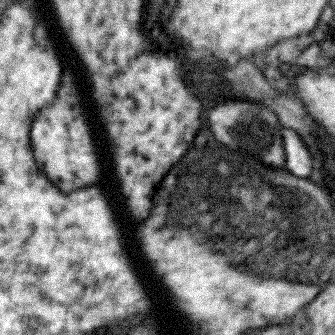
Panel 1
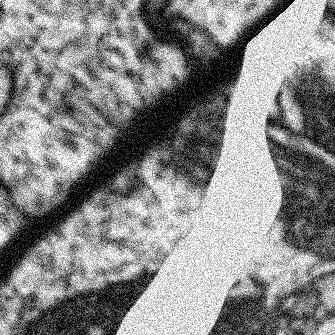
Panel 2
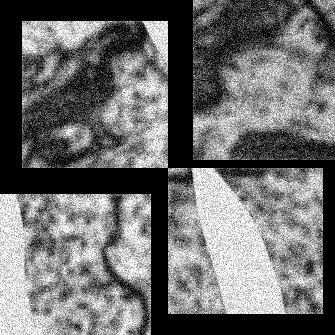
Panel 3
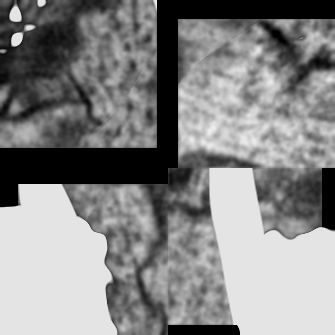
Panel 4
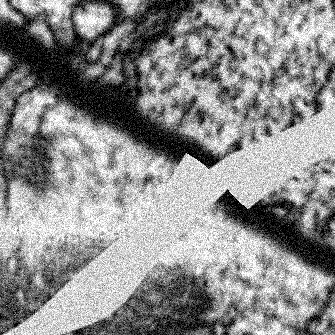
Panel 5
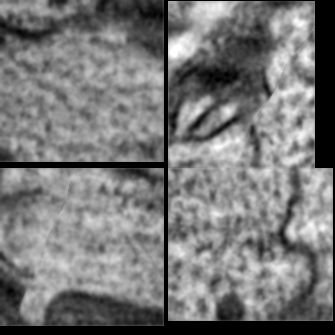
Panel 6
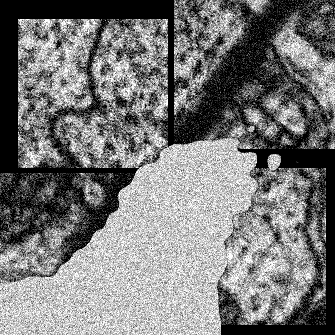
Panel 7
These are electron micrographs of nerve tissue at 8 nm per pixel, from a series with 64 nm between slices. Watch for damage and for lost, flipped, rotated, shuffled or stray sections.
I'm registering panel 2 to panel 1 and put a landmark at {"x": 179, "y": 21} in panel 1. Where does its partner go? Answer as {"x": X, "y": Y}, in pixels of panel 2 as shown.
{"x": 177, "y": 10}

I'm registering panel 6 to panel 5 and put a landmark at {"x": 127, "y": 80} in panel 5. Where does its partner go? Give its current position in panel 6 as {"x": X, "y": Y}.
{"x": 264, "y": 37}

